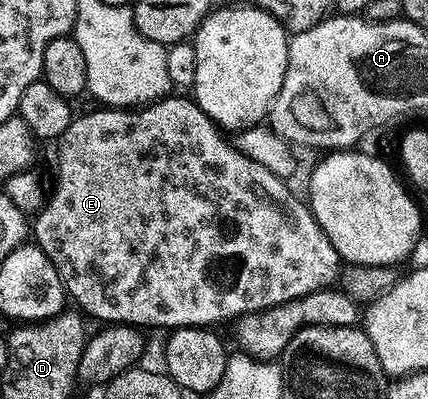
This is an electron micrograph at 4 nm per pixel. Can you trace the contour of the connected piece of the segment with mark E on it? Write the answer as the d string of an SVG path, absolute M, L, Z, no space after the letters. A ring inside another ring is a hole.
M174 94L178 96L167 95L165 98L159 98L145 106L139 107L137 110L127 110L125 108L116 108L113 106L99 107L99 112L86 112L83 116L75 115L71 119L68 130L64 130L64 134L58 137L56 147L58 147L58 177L54 180L54 193L49 193L48 199L43 203L41 212L37 213L35 222L32 224L32 236L36 241L42 253L54 263L54 269L60 274L62 286L66 289L69 299L75 300L77 307L81 309L87 317L95 316L96 319L102 320L98 322L109 322L110 324L133 324L135 326L147 326L151 324L154 328L166 328L165 330L173 330L175 328L192 328L195 326L218 326L214 324L222 324L225 320L237 321L239 318L249 315L250 312L265 311L266 308L274 308L277 304L284 304L289 300L300 300L303 296L312 294L321 288L329 288L339 279L340 276L340 257L338 251L332 246L332 242L324 234L324 230L316 222L316 218L310 212L310 205L305 199L302 200L298 196L294 196L294 192L289 188L287 181L281 176L272 174L272 170L268 170L260 162L252 162L252 158L248 158L240 150L234 148L233 143L224 135L223 129L219 128L214 121L208 118L208 114L204 114L204 110L200 105L195 104L193 99L184 97L182 94Z

